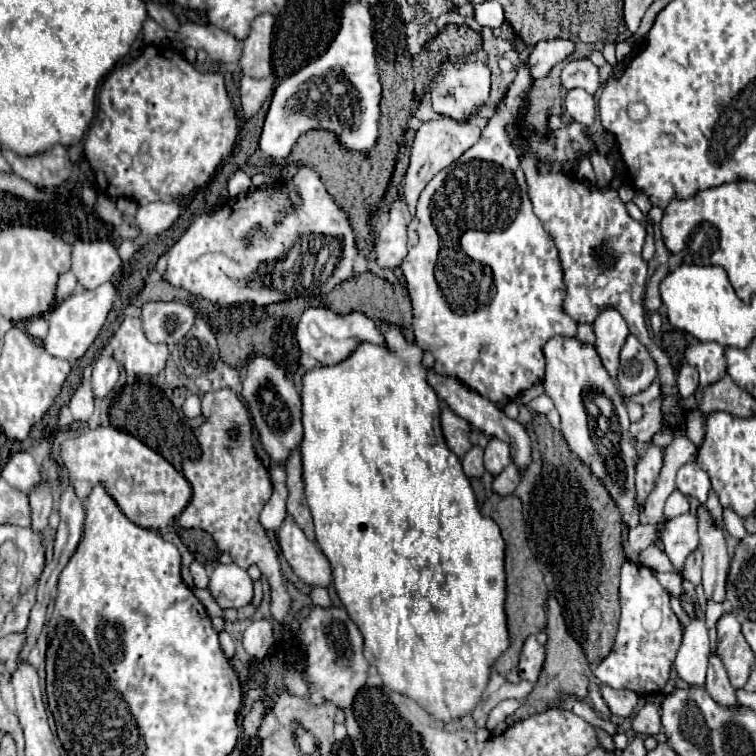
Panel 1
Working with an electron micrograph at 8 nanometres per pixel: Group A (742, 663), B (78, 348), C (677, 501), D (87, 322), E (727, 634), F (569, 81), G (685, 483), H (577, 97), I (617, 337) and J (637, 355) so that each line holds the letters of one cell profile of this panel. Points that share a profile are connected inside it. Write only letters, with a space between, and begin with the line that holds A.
A E
B D
C
F
G
H
I
J

